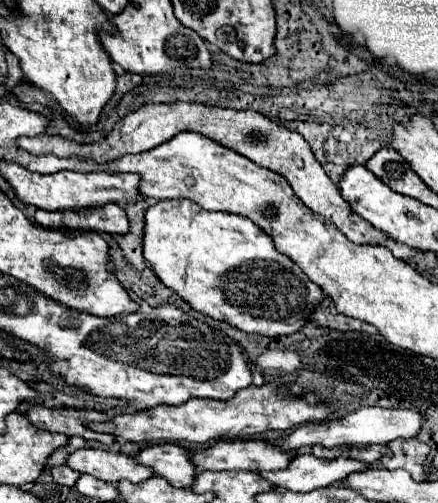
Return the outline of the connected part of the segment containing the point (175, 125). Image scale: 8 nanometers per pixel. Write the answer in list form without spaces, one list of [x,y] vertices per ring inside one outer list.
[[[184,101],[144,105],[142,109],[132,111],[124,119],[120,119],[114,125],[114,129],[108,133],[108,137],[104,137],[98,143],[76,143],[60,135],[44,133],[38,137],[20,137],[18,145],[32,155],[52,153],[56,157],[78,157],[86,161],[106,163],[126,153],[150,151],[156,145],[172,139],[176,133],[182,133],[182,131],[194,131],[194,133],[206,135],[214,139],[216,143],[248,157],[256,165],[284,175],[288,185],[302,199],[302,203],[314,213],[322,215],[332,225],[336,225],[350,241],[360,243],[360,245],[384,245],[386,241],[390,241],[386,233],[380,233],[380,229],[372,229],[368,221],[364,221],[362,217],[350,211],[348,203],[342,199],[338,191],[338,185],[330,181],[330,177],[324,173],[322,165],[316,161],[314,153],[310,151],[308,143],[302,139],[300,133],[290,131],[282,125],[276,125],[274,121],[266,119],[262,113],[256,113],[256,111],[236,111],[236,109],[222,109],[222,107],[212,107],[212,105],[202,105],[202,103],[184,103]]]

